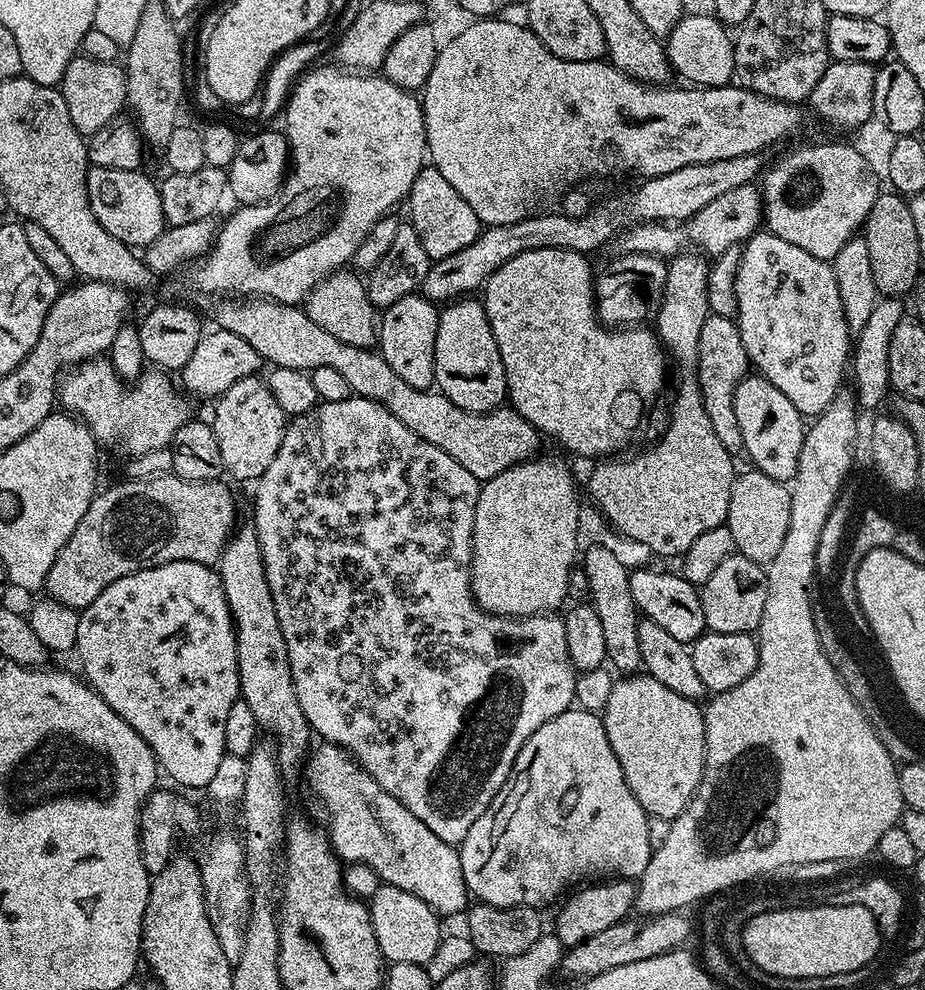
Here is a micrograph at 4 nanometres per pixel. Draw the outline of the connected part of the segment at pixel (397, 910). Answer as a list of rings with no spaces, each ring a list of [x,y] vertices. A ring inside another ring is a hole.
[[[386,883],[377,887],[367,905],[374,926],[374,938],[378,938],[378,946],[385,961],[392,964],[410,962],[427,966],[430,958],[434,958],[434,950],[438,950],[442,939],[442,920],[438,913],[429,904],[422,902],[422,898]]]

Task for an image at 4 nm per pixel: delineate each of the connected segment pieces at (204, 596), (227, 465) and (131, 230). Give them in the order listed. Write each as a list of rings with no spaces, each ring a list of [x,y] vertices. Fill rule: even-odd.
[[[183,560],[153,568],[143,568],[126,574],[126,578],[118,578],[118,582],[110,582],[110,586],[106,586],[106,590],[102,590],[102,594],[98,594],[98,598],[94,598],[94,602],[80,612],[78,638],[74,652],[75,655],[80,655],[80,664],[84,667],[83,679],[148,743],[150,750],[156,755],[156,763],[162,769],[163,775],[165,772],[174,783],[181,784],[184,788],[207,789],[208,783],[217,773],[218,764],[226,755],[224,739],[226,738],[226,717],[230,715],[230,706],[234,706],[234,702],[240,699],[236,625],[232,622],[230,606],[220,581],[219,571],[206,564]]]
[[[259,375],[234,382],[234,386],[223,392],[215,404],[216,413],[210,416],[210,423],[218,438],[225,473],[236,480],[259,480],[266,466],[274,462],[278,446],[282,446],[286,423],[282,406],[278,406],[274,394]]]
[[[89,167],[88,197],[94,218],[98,218],[114,238],[133,250],[147,249],[165,230],[160,185],[155,179],[152,181],[144,170]]]

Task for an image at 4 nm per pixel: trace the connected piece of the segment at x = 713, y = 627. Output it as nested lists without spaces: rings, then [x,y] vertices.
[[[739,554],[726,558],[726,562],[722,562],[698,588],[702,614],[706,614],[707,631],[722,634],[755,633],[766,610],[767,589],[768,578],[762,565],[750,562],[750,558]]]

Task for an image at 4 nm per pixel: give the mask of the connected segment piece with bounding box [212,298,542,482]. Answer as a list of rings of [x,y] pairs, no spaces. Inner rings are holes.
[[[220,298],[215,304],[216,309],[212,312],[213,318],[216,319],[215,327],[230,330],[230,334],[238,334],[238,338],[246,338],[246,342],[250,342],[250,346],[254,346],[254,350],[260,355],[261,361],[268,363],[269,360],[269,365],[277,368],[301,370],[334,366],[334,370],[341,372],[346,382],[350,382],[355,395],[365,396],[386,406],[386,410],[390,410],[390,414],[394,414],[394,418],[398,418],[402,426],[410,426],[410,430],[414,430],[418,438],[426,438],[426,442],[438,446],[438,450],[446,450],[446,454],[450,454],[450,458],[454,458],[458,466],[470,470],[476,480],[483,482],[494,478],[524,460],[533,459],[539,453],[536,451],[540,448],[540,440],[542,441],[541,433],[537,432],[530,422],[526,422],[526,418],[522,418],[522,414],[518,414],[515,408],[501,406],[493,412],[467,412],[462,410],[462,406],[454,406],[454,402],[450,402],[450,398],[446,398],[439,390],[418,390],[407,382],[402,382],[402,378],[398,378],[398,374],[394,374],[394,370],[390,370],[390,366],[380,357],[379,351],[338,342],[334,334],[322,330],[318,322],[311,320],[303,307],[279,304],[276,300],[263,298]]]

